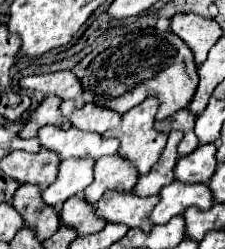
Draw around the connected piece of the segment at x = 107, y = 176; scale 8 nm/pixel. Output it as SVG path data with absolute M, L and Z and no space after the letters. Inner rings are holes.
M113 154L113 156L101 158L99 162L95 162L95 180L83 192L83 198L91 206L95 206L95 202L107 190L129 192L131 186L135 186L139 176L135 174L135 170L131 170L131 166L127 166L127 162L119 160L117 156L119 154Z

